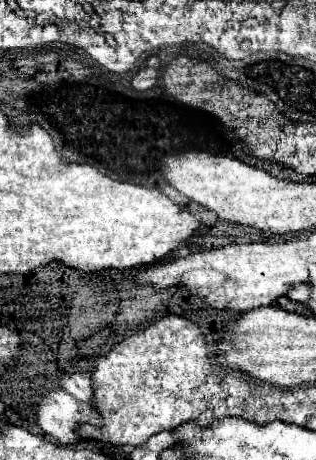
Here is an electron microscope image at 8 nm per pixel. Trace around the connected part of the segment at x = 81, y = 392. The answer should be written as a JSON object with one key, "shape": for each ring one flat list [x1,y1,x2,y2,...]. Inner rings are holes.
{"shape":[[73,372,73,374,59,374,57,376,59,386,73,394,77,400,83,400,87,404,93,406,93,384,89,374,81,374,81,372]]}

